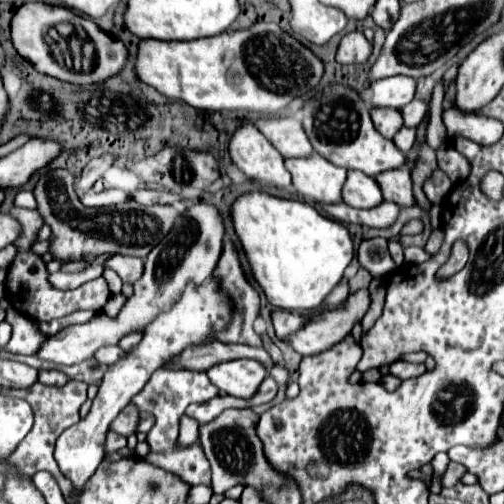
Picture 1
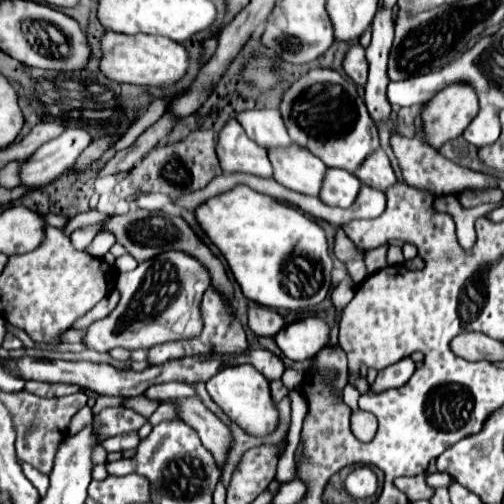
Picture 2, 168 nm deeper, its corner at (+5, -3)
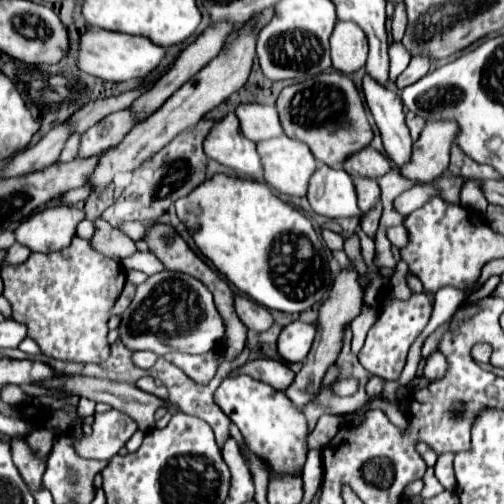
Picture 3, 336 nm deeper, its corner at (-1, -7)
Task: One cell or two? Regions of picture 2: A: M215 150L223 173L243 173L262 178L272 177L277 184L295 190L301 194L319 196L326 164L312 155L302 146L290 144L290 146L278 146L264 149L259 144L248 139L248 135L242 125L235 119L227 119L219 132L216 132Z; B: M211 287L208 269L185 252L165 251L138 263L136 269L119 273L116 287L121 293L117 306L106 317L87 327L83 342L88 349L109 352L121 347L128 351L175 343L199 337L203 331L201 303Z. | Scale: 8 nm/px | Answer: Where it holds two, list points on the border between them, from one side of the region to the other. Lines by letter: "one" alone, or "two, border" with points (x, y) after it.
A: two, border (267, 149), (267, 157), (272, 169), (271, 176)
B: one

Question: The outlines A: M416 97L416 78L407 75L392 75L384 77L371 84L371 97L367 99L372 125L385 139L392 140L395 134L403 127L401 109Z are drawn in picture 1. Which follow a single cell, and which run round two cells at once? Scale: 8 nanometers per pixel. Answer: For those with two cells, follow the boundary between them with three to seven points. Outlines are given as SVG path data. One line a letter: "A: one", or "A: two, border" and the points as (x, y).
A: two, border (370, 110), (375, 107), (389, 107), (399, 110)

